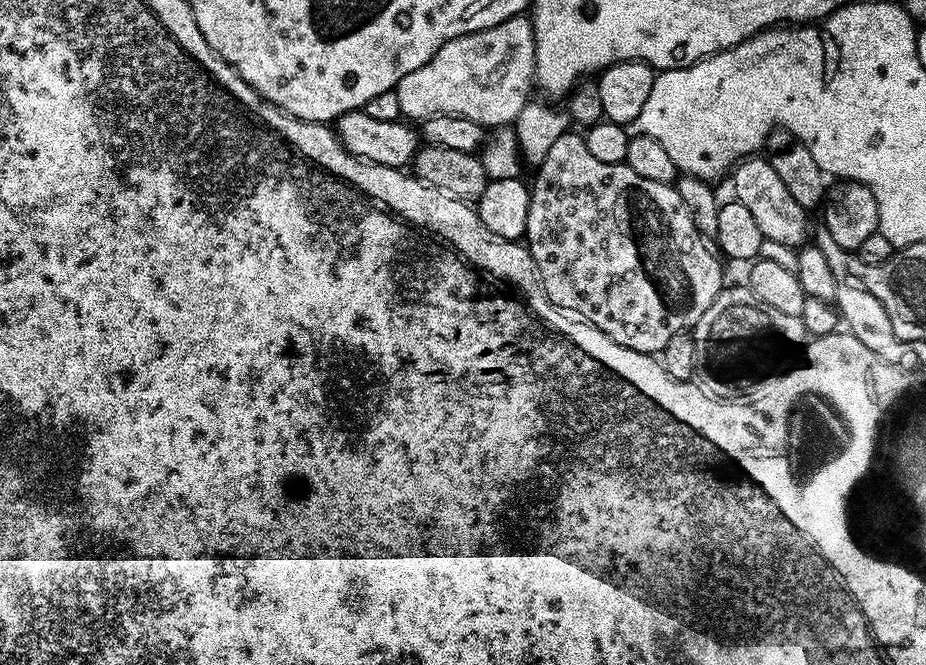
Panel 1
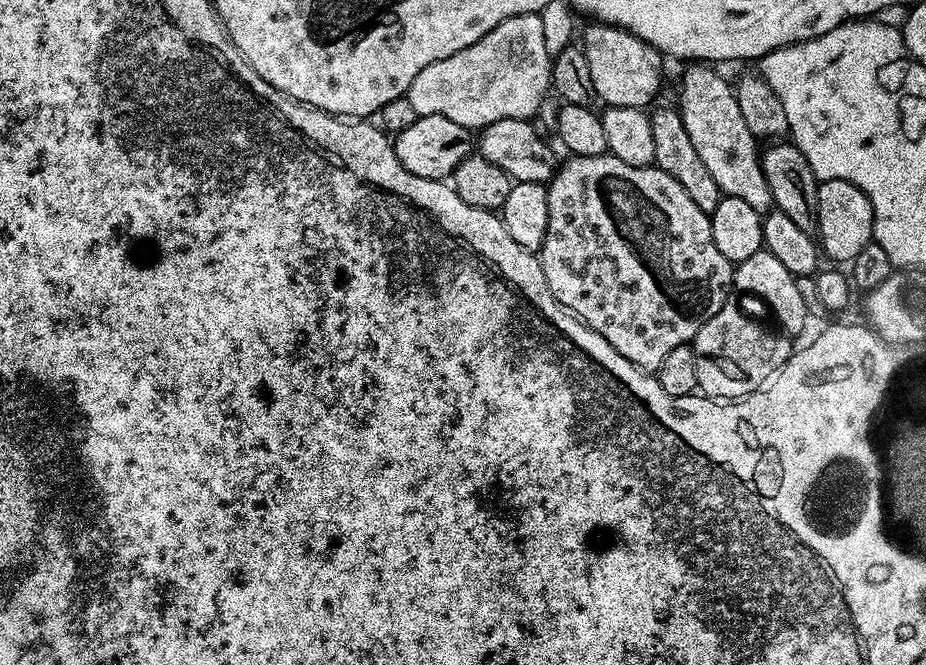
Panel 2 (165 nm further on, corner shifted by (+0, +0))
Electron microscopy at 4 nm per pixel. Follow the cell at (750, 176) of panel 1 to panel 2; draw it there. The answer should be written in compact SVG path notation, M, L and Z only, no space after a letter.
M692 62L687 65L688 68L680 76L680 104L678 103L678 111L682 122L686 126L686 134L690 134L690 143L694 146L694 151L697 152L698 158L702 158L703 164L710 175L714 177L714 182L718 182L718 190L725 196L733 196L734 198L742 198L742 202L747 202L749 206L754 206L754 210L758 210L762 214L767 214L773 211L772 195L770 194L770 186L766 186L766 174L762 174L762 166L760 165L761 149L756 148L758 145L758 137L750 134L750 126L746 126L746 118L742 118L742 110L738 110L738 98L731 83L727 84L718 73L715 72L715 67L709 66L704 62Z

